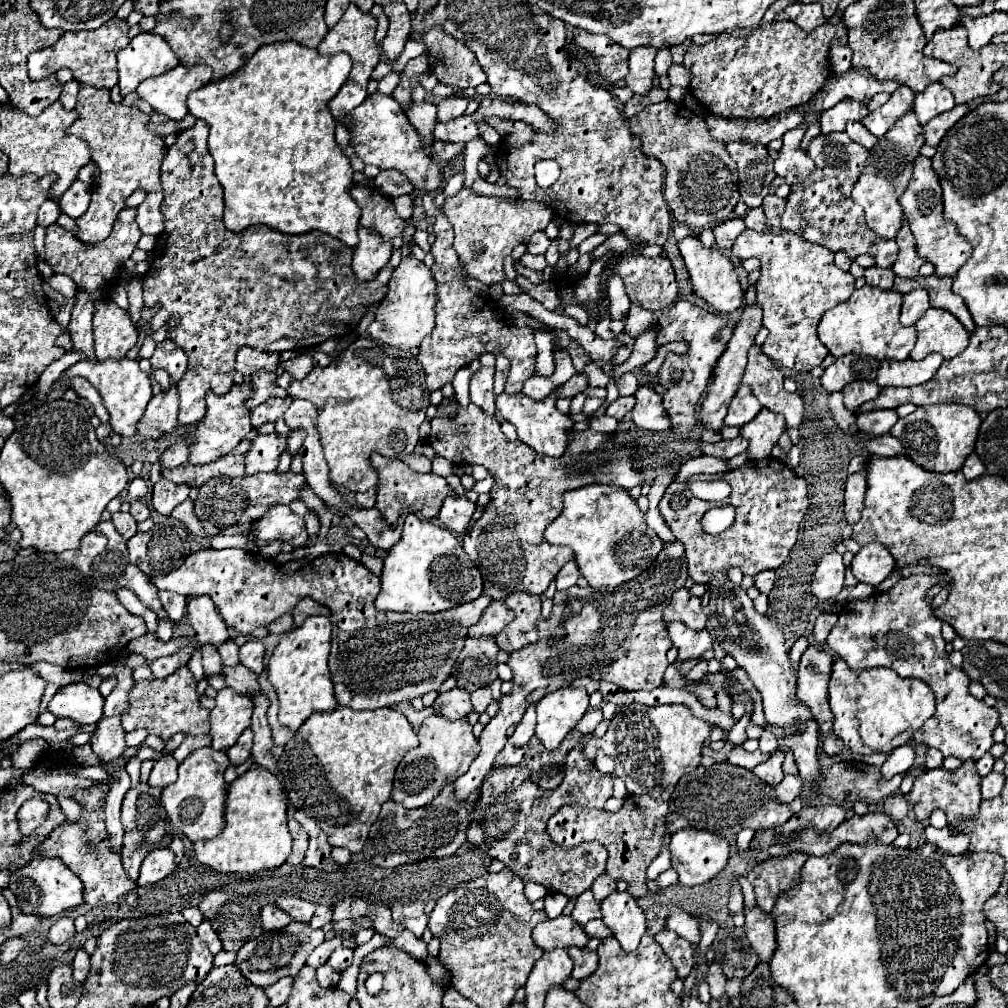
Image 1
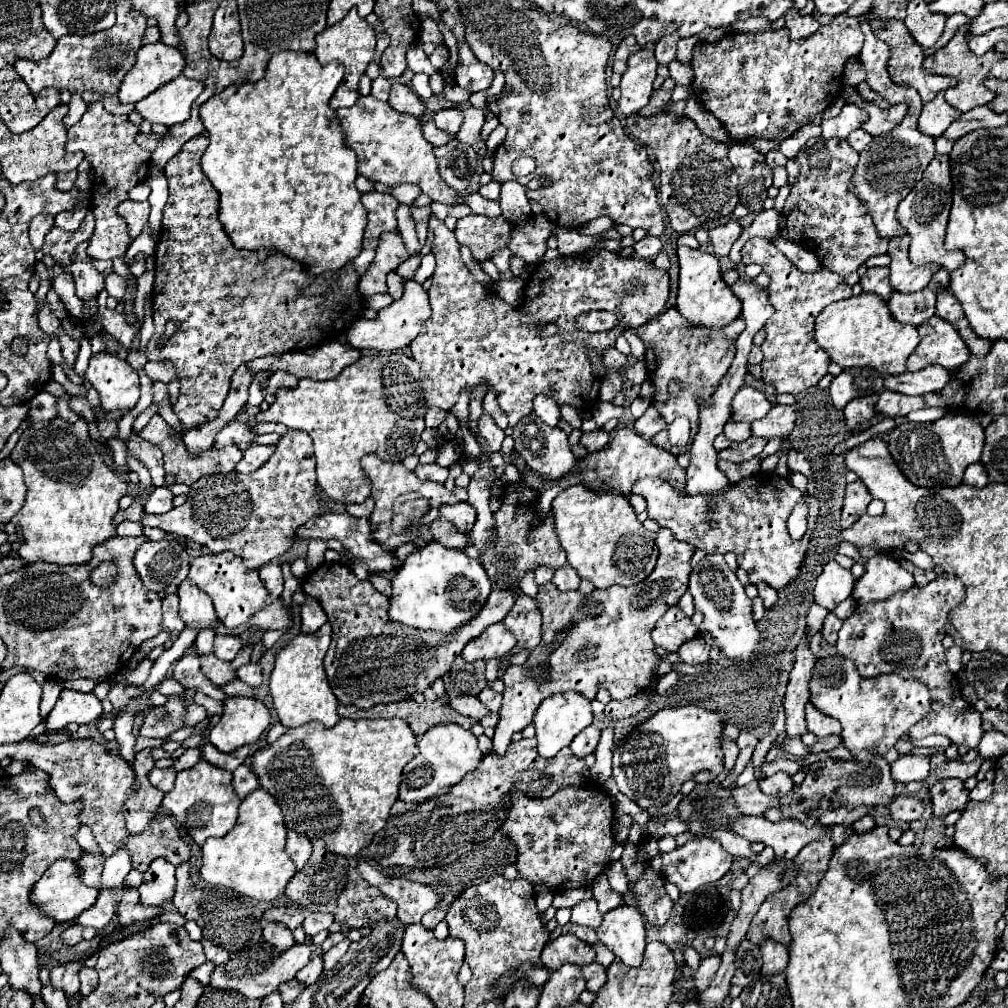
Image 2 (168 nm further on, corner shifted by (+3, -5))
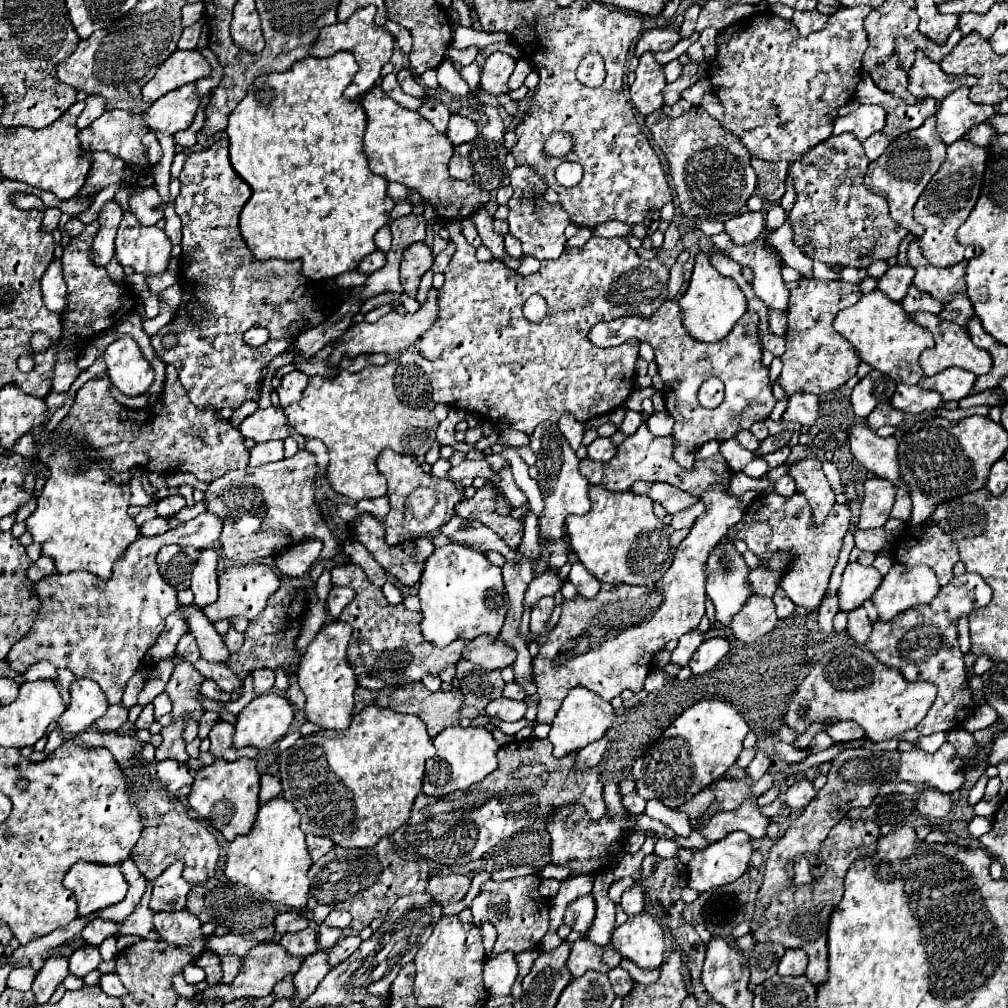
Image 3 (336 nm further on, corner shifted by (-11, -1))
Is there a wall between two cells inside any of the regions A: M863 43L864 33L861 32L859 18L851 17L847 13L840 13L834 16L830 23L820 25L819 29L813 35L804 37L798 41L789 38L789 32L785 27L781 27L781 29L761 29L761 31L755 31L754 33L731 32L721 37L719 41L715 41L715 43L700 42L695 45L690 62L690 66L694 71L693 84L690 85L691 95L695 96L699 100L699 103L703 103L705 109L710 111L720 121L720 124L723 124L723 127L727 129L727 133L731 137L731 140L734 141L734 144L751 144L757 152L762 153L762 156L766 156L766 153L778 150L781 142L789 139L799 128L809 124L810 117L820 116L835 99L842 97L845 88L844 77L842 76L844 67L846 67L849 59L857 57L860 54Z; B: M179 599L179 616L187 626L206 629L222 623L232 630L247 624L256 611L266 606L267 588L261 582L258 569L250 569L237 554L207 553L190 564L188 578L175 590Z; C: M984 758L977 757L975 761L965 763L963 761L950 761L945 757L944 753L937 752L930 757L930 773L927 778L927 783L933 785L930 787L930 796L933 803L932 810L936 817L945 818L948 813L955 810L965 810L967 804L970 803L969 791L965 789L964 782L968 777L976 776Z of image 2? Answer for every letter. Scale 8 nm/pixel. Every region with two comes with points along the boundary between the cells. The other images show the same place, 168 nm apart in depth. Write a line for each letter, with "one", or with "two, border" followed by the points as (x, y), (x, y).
A: one
B: two, border (187, 578), (194, 582), (209, 597), (218, 622)
C: two, border (964, 781), (960, 778), (943, 778), (933, 785)

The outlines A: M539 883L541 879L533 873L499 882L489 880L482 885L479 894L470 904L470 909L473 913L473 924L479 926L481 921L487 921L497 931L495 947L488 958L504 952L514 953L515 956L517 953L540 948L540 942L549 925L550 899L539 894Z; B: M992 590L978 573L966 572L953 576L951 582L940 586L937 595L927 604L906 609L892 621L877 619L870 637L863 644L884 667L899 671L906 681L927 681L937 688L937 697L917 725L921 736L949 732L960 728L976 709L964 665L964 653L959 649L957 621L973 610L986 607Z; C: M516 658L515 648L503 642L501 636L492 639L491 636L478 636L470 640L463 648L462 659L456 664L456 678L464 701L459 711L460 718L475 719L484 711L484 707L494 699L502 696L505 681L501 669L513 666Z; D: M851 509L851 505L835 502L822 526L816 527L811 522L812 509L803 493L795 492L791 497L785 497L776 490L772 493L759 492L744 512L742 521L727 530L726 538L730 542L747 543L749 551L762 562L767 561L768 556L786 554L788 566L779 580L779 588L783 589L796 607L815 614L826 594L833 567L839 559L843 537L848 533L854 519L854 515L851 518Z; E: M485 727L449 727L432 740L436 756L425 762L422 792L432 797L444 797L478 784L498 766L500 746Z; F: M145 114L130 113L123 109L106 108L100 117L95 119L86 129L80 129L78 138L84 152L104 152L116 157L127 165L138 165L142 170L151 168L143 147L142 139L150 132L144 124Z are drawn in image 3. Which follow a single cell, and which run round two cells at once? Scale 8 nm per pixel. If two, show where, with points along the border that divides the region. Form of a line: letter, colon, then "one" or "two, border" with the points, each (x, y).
A: one
B: one
C: two, border (462, 659), (466, 658), (482, 668), (500, 670)
D: one
E: one
F: one

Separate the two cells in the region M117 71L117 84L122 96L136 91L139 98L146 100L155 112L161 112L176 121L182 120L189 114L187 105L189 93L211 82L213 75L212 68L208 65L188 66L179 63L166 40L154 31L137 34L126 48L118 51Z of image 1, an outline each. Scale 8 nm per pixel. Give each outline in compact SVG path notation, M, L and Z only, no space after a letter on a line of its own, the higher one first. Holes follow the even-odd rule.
M154 31L137 34L117 54L120 94L126 96L133 93L143 80L165 74L177 64L177 56L162 36Z
M179 63L165 74L140 82L136 92L155 112L179 121L189 114L189 93L211 82L212 75L212 68L208 65Z

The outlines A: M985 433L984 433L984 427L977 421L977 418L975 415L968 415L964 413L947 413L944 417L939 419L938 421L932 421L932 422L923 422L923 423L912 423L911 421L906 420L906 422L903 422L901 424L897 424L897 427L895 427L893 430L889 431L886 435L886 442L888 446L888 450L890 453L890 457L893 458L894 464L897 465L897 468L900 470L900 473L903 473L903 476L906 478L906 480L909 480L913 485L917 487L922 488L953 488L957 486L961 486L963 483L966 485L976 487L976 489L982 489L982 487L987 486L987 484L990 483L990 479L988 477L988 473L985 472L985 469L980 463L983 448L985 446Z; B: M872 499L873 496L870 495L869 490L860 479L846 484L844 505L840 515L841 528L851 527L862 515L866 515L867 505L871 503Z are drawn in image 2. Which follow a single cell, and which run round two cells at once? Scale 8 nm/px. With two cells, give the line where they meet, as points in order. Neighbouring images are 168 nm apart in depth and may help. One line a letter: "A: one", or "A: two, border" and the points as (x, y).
A: two, border (979, 462), (973, 462), (964, 470), (962, 479), (964, 482)
B: one

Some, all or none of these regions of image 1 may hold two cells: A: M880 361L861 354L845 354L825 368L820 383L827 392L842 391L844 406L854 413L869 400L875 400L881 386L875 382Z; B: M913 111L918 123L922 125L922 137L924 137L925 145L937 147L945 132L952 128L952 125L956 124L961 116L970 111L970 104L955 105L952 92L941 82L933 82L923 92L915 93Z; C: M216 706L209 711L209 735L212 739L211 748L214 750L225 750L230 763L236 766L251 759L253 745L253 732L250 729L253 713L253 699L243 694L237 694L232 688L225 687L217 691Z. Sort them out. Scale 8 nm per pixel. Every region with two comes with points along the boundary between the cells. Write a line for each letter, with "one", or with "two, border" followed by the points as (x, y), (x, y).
A: two, border (874, 381), (870, 379), (856, 379), (848, 383), (842, 390)
B: two, border (954, 104), (950, 109), (940, 112), (922, 125)
C: two, border (248, 728), (237, 739), (225, 750)

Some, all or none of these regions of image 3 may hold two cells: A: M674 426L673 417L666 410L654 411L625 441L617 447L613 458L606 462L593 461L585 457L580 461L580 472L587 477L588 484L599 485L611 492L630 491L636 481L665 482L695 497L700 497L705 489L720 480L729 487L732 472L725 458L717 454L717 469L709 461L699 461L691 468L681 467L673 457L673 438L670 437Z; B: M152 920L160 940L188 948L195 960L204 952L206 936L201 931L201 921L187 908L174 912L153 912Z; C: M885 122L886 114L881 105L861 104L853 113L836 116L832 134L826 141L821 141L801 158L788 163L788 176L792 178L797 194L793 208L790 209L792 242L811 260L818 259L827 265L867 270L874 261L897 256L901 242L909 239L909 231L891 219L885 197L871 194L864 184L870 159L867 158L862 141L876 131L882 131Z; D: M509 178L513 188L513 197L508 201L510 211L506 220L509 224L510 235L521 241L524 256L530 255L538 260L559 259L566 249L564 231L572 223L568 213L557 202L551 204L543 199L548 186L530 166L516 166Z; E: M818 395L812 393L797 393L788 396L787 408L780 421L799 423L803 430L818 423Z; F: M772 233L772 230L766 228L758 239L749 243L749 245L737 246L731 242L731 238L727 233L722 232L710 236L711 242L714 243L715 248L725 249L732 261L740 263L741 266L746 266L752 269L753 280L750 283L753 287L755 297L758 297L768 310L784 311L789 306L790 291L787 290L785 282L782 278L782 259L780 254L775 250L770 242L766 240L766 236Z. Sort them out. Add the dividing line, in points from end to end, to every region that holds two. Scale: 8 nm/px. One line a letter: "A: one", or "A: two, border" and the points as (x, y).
A: two, border (645, 421), (646, 426), (653, 433), (669, 436)
B: one
C: two, border (832, 134), (850, 132), (861, 142)
D: one
E: one
F: one

